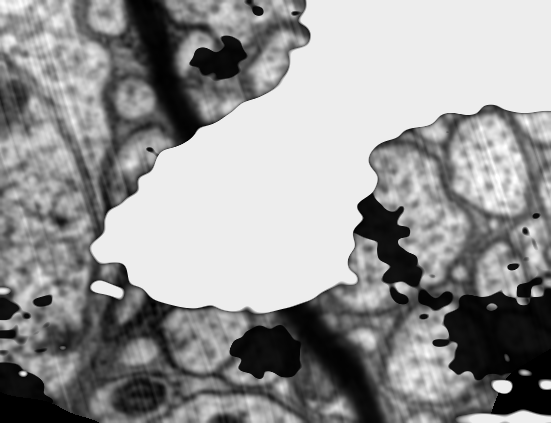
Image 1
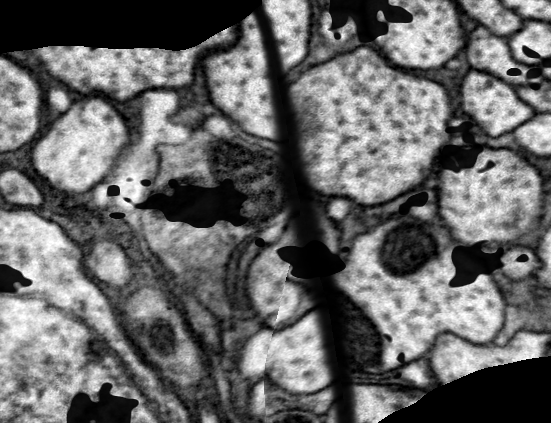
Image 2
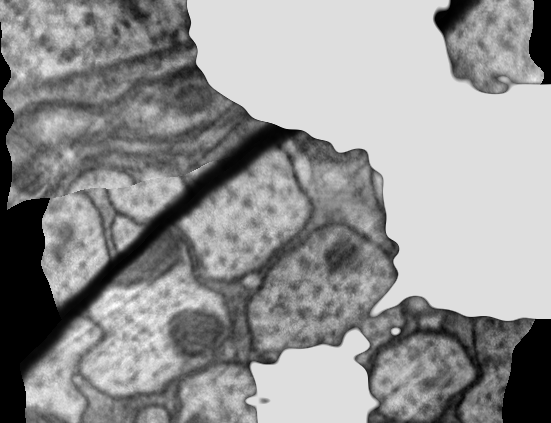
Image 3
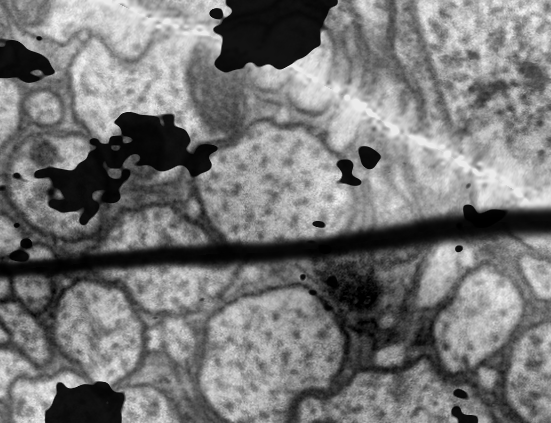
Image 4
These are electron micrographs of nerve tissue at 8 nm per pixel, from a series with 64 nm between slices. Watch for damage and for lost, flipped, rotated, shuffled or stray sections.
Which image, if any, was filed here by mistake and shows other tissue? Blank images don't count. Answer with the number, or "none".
none

